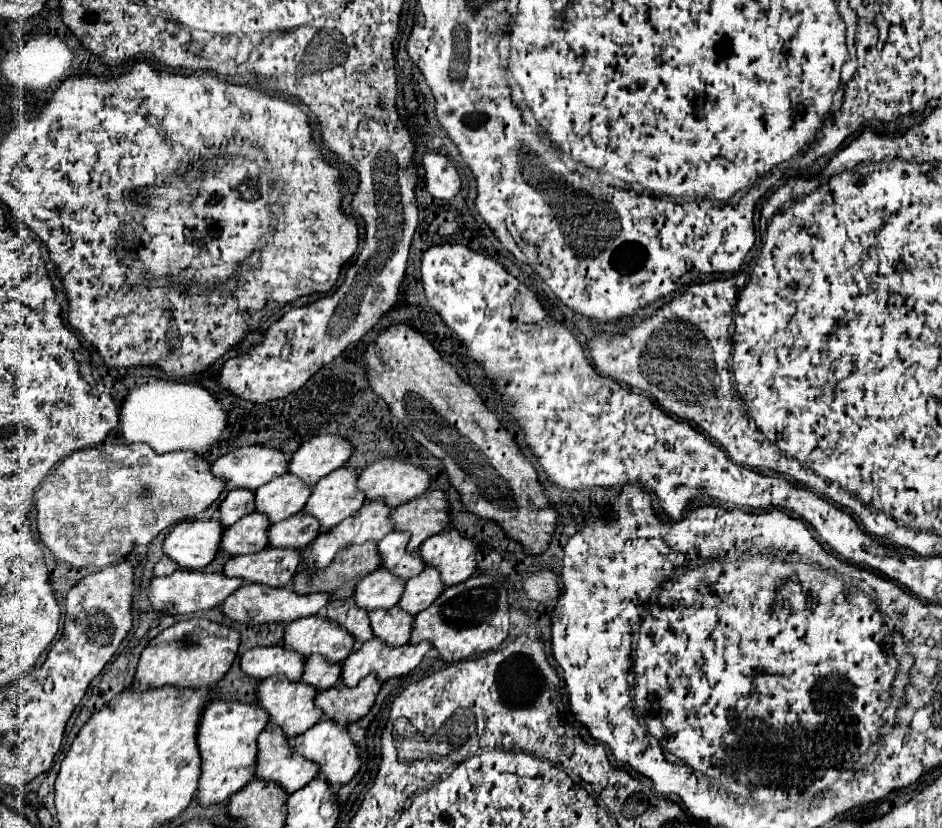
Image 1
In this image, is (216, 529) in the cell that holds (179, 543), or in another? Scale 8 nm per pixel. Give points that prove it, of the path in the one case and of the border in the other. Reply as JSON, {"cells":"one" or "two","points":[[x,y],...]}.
{"cells":"one","points":[[185,540]]}

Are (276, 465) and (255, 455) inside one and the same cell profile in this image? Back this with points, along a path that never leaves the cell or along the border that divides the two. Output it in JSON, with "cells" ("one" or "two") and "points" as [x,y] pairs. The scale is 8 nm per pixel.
{"cells":"one","points":[[267,469]]}

